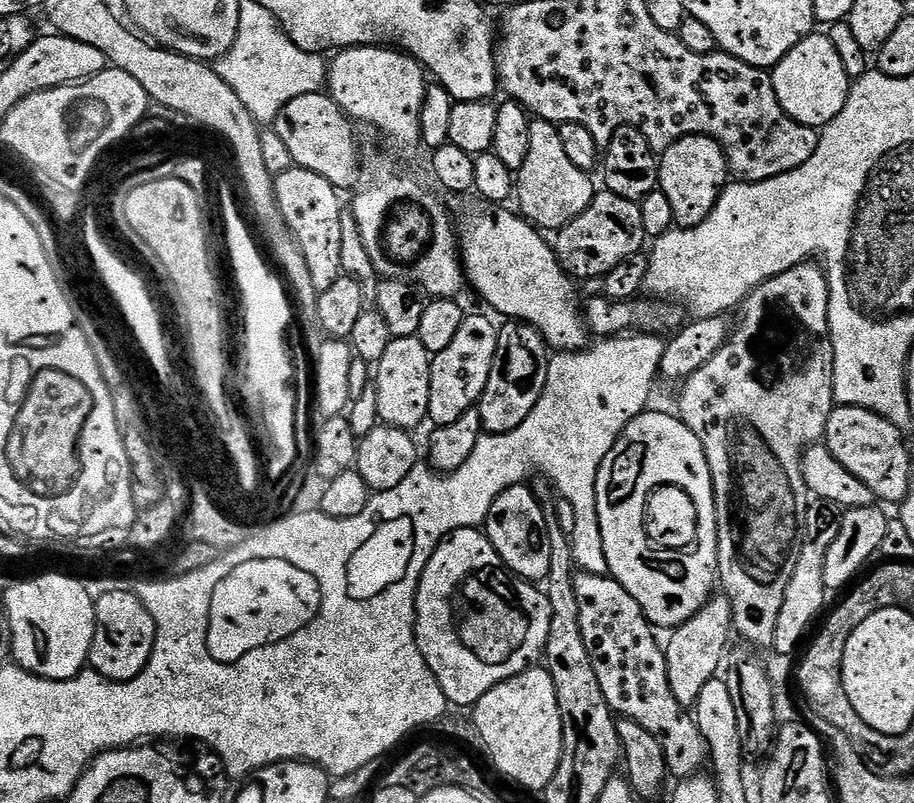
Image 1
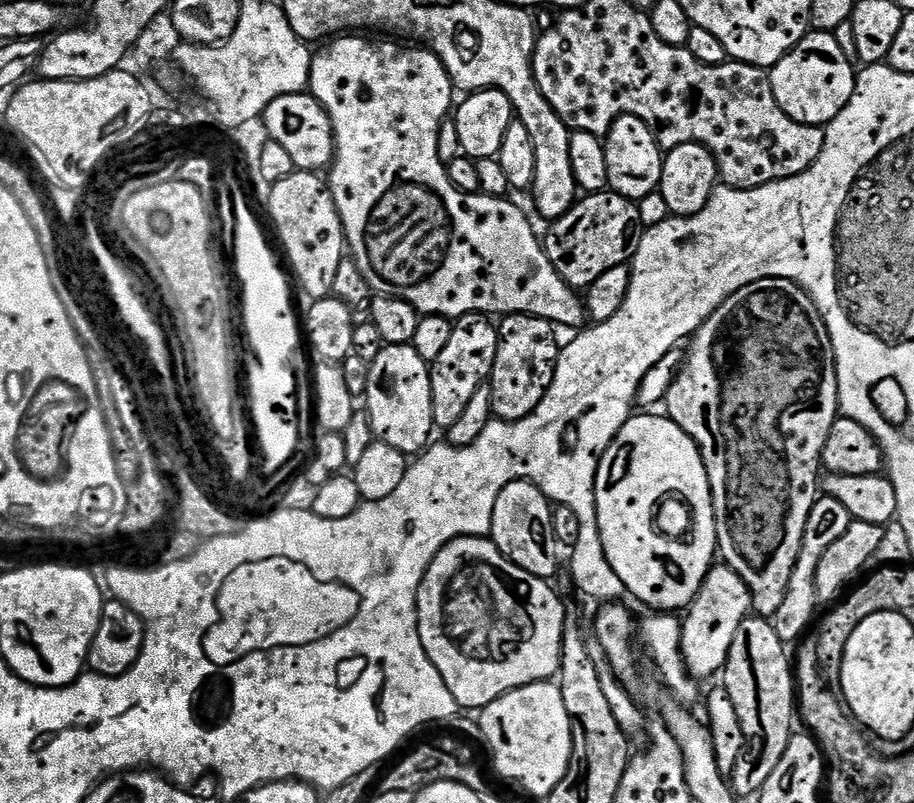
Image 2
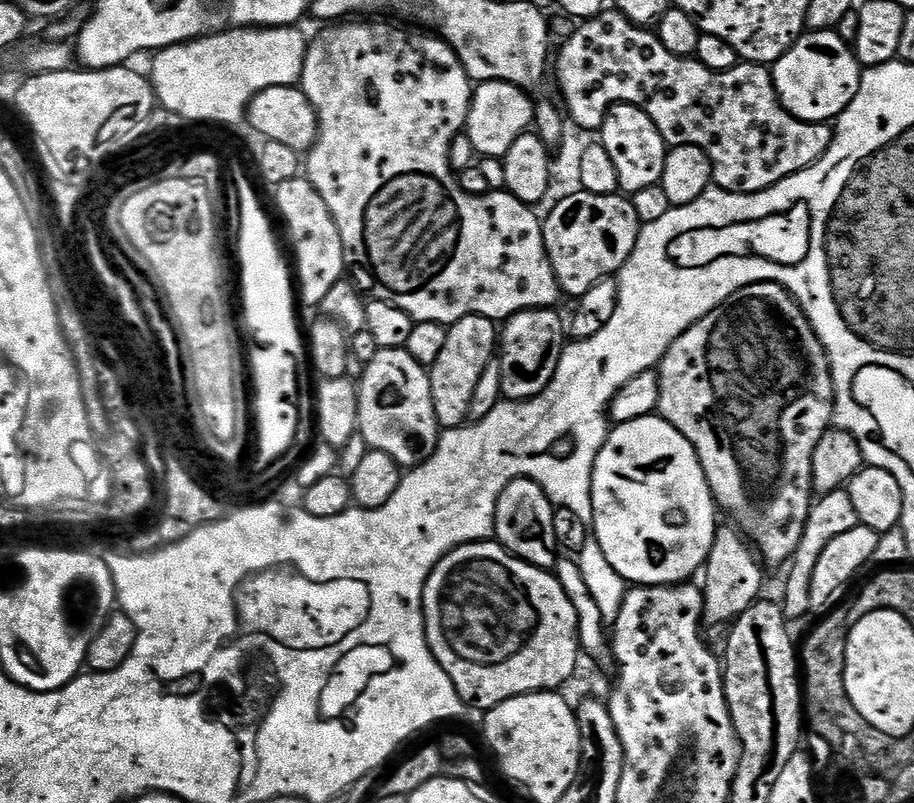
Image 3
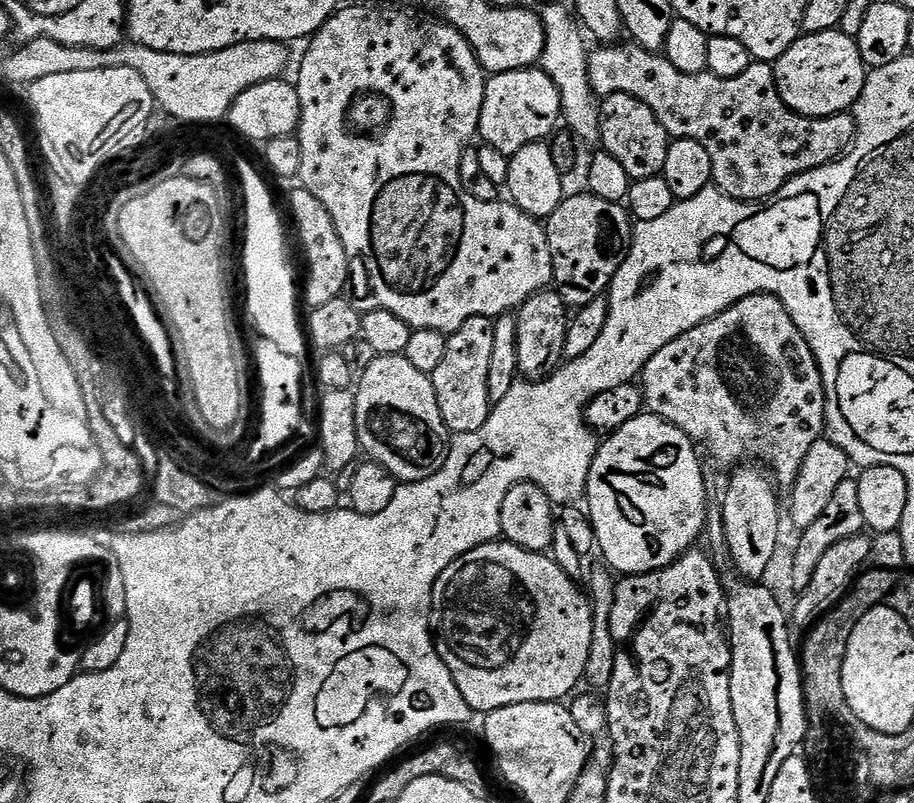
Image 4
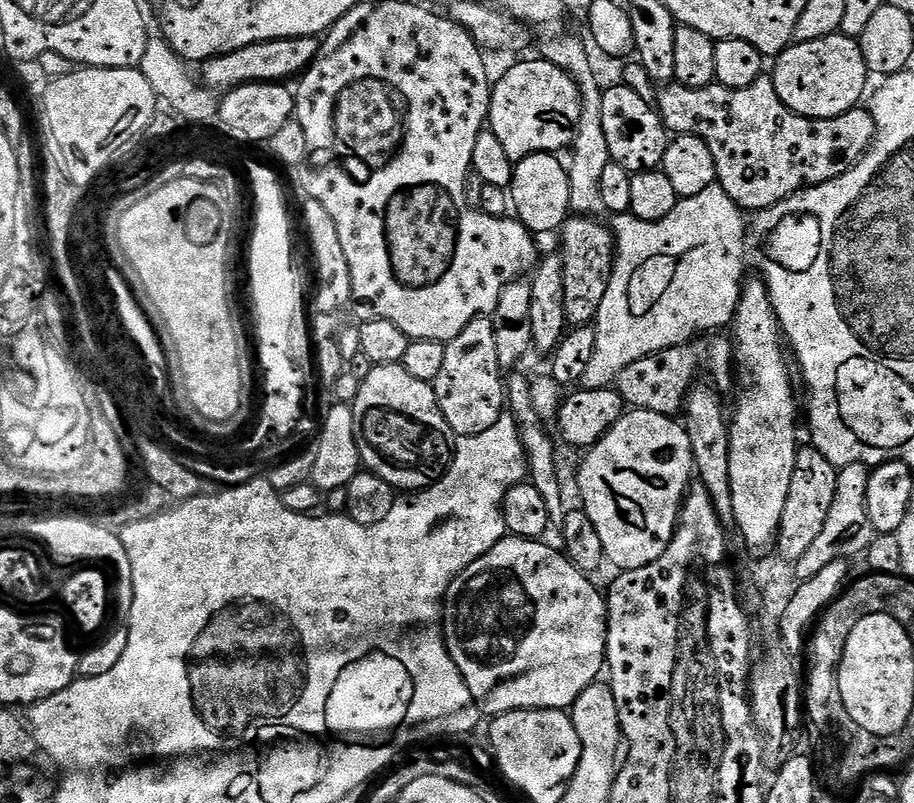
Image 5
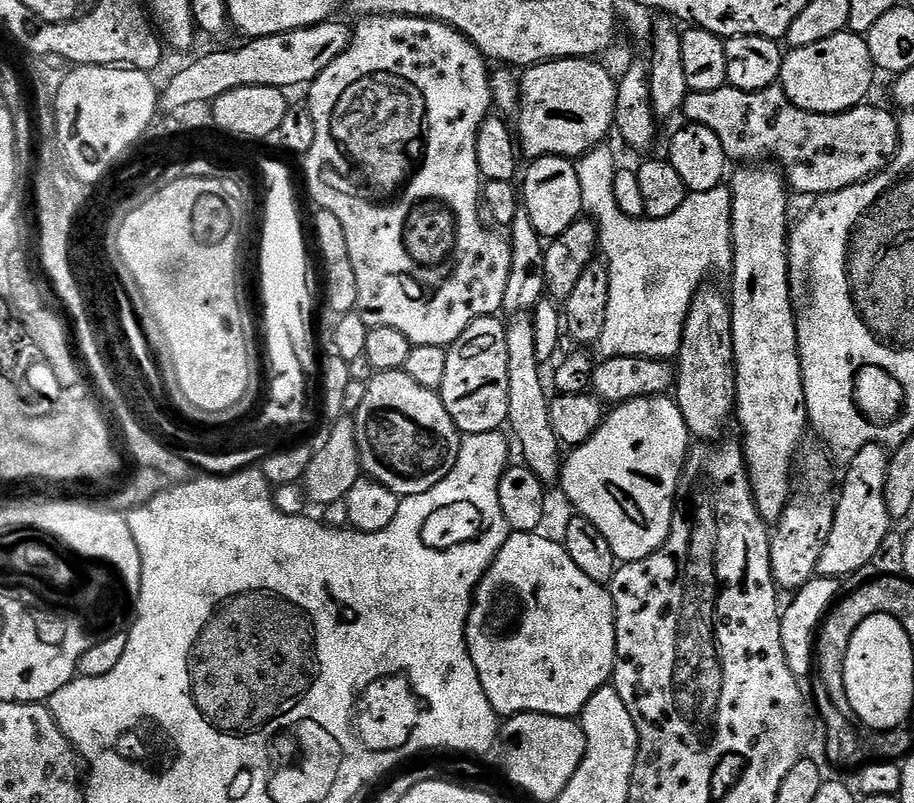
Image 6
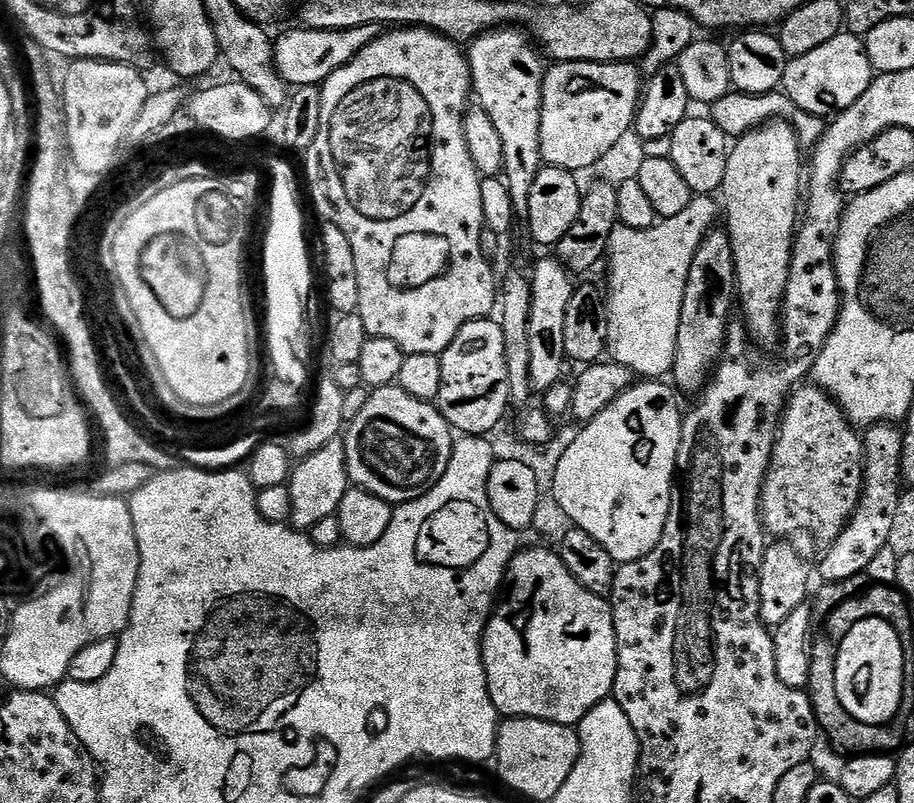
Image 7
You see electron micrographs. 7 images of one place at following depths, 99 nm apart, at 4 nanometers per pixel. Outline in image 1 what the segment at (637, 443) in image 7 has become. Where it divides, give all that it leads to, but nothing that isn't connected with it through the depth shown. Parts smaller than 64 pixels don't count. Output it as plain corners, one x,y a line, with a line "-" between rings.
646,410
641,416
635,416
628,423
626,430
621,432
620,437
616,439
616,444
610,450
610,454
606,454
606,458
598,470
598,478
596,479
598,522
602,526
602,542
606,550
609,573
637,600
649,625
655,626
657,629
660,627
675,630
702,610
718,584
720,563
718,562
718,530
716,529
716,495
712,489
712,475
710,474
710,466
706,462
702,442
698,442
696,435
686,427
679,415
667,416
664,412
652,411

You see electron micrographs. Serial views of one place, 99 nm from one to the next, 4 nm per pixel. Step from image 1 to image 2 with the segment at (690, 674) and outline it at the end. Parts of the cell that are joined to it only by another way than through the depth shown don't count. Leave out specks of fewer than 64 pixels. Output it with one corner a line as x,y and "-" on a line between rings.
725,564
713,565
682,620
682,648
689,674
701,678
723,673
730,646
734,646
734,634
748,618
751,606
749,588
742,578

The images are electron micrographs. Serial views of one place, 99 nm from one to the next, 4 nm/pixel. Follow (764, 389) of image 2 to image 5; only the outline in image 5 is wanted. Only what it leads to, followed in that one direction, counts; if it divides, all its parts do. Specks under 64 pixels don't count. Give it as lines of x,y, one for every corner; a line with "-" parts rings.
716,334
711,338
696,338
686,344
679,344
661,352
650,354
646,358
638,358
614,382
614,388
620,393
629,409
642,412
653,412
663,416
679,417
684,410
684,401
688,399
690,389
697,383
696,375
705,364
712,372
724,376
728,372
728,364
733,363
734,348
723,340
723,335

